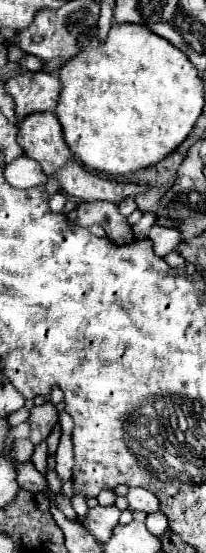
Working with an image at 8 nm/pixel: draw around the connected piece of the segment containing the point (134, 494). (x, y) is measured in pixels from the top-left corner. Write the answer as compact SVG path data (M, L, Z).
M140 487L128 489L126 499L128 499L128 505L130 505L132 509L144 511L144 513L158 511L158 499L154 497L154 493L150 493L150 491L146 491L146 489L140 489Z

